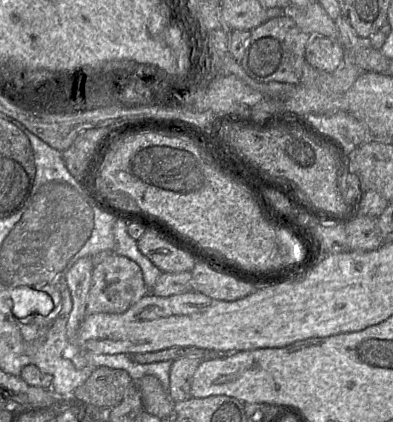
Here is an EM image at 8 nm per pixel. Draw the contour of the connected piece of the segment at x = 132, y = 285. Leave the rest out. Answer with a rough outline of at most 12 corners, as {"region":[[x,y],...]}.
{"region":[[112,254],[93,268],[87,315],[123,313],[149,292],[140,266]]}

